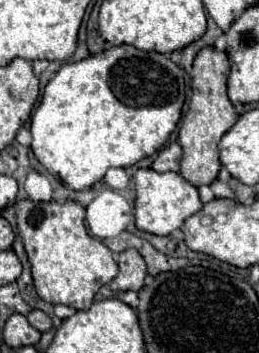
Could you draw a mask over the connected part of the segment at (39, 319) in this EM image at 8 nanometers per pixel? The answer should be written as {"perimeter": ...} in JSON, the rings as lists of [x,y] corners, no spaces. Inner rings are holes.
{"perimeter":[[[31,311],[29,315],[27,315],[27,319],[29,319],[29,323],[35,327],[35,329],[39,329],[41,333],[45,333],[45,331],[49,331],[53,325],[51,325],[51,319],[47,317],[47,313],[43,313],[43,311]]]}

